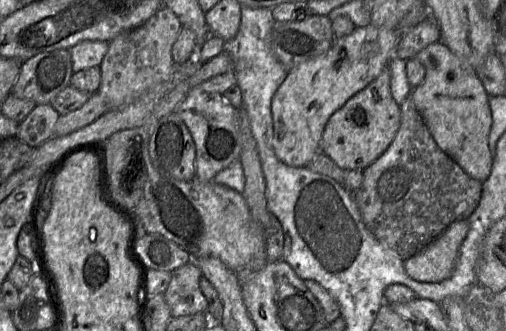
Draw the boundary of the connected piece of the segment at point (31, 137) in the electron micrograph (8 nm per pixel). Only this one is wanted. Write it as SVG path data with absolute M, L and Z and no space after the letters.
M36 105L19 124L16 137L31 147L37 148L54 136L60 114L50 105Z

